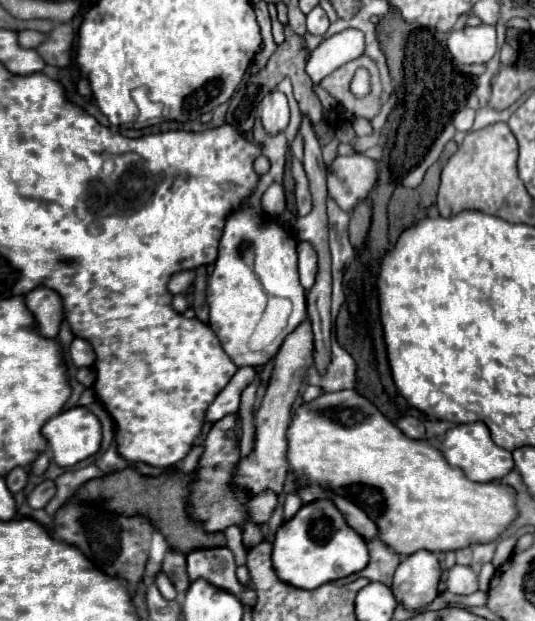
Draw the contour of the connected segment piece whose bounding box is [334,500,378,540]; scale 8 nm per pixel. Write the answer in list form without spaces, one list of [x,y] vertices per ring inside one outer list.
[[[334,500],[334,504],[340,508],[346,522],[350,524],[350,528],[354,528],[364,540],[370,540],[370,538],[378,536],[376,524],[370,520],[370,516],[362,508],[352,504],[350,500]]]

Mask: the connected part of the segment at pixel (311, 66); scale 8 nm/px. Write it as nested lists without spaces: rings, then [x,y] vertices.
[[[342,30],[326,40],[310,52],[310,60],[306,62],[306,72],[314,84],[328,74],[332,74],[338,66],[358,58],[364,54],[364,34],[360,30]]]

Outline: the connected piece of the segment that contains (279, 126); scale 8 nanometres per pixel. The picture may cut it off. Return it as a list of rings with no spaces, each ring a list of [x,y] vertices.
[[[276,90],[276,92],[266,94],[258,108],[260,108],[262,126],[270,136],[276,136],[286,130],[288,120],[290,120],[290,110],[288,110],[288,100],[282,92]]]

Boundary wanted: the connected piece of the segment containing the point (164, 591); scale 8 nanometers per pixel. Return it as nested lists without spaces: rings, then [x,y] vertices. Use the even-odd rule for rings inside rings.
[[[158,574],[158,576],[156,576],[156,586],[158,586],[160,594],[162,594],[166,600],[176,600],[178,592],[176,592],[176,588],[172,586],[172,582],[168,580],[168,576],[164,576],[164,574]]]

